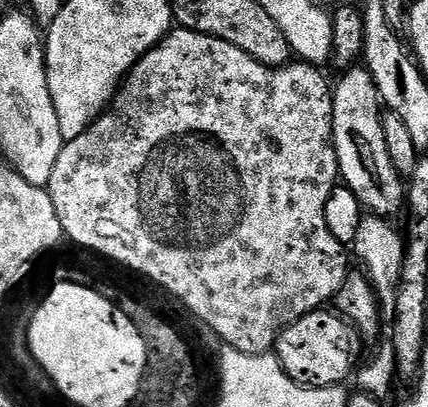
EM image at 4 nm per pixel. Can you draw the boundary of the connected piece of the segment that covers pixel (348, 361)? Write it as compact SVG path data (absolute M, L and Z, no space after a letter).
M336 310L312 311L295 321L277 338L275 354L281 368L304 387L336 387L354 374L363 340L357 328Z

